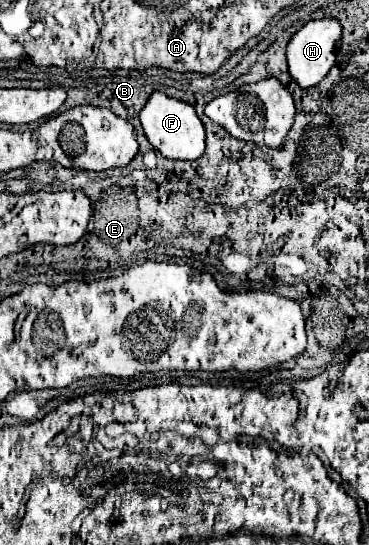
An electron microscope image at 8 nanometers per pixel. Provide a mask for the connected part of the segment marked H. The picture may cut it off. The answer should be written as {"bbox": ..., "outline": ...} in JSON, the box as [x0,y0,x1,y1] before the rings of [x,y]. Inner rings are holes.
{"bbox":[286,19,342,89],"outline":[[[318,19],[318,21],[308,21],[288,41],[288,47],[286,47],[288,73],[302,89],[318,85],[326,77],[330,67],[334,65],[336,51],[338,51],[338,41],[340,41],[340,31],[342,31],[342,27],[336,19]]]}

